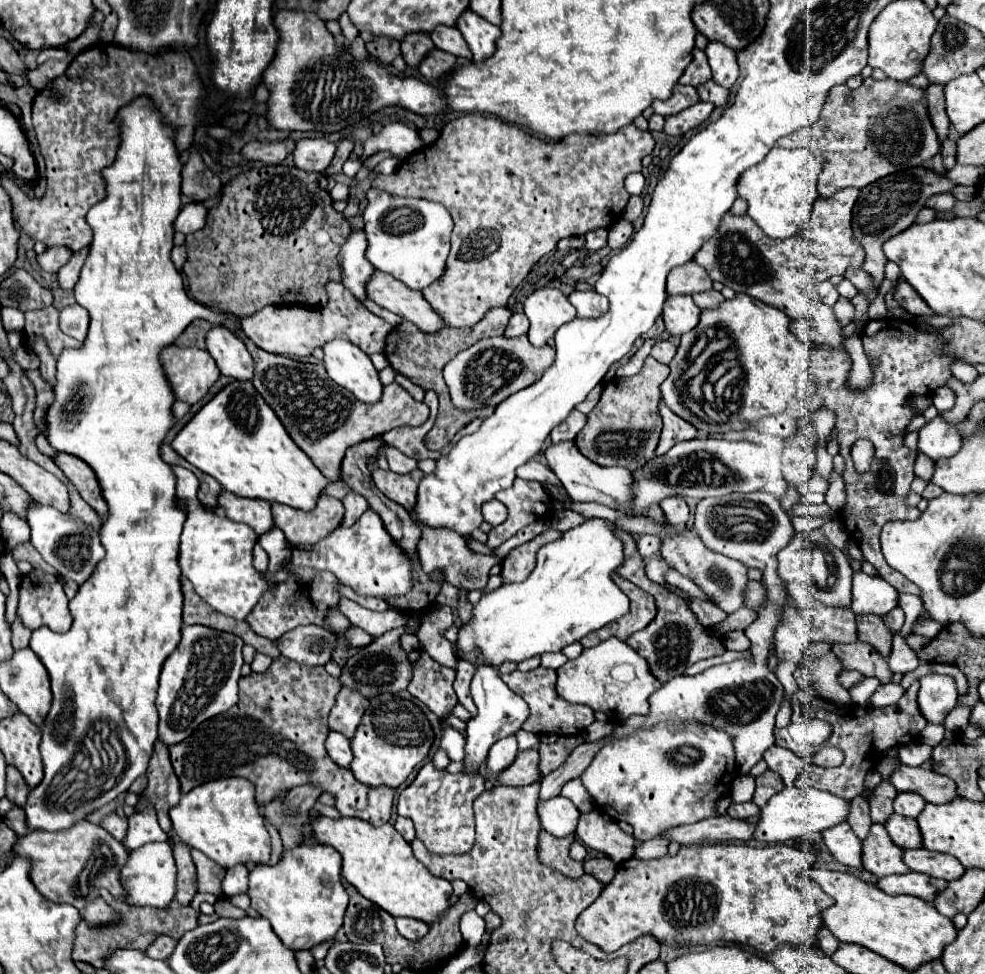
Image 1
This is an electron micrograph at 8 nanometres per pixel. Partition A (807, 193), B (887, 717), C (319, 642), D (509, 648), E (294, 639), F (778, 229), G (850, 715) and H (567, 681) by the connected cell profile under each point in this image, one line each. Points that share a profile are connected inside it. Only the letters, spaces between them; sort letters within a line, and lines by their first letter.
A F
B G
C E
D
H

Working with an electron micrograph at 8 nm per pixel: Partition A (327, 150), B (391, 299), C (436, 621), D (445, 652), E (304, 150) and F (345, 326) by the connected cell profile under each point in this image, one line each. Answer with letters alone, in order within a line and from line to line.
A E
B
C D
F

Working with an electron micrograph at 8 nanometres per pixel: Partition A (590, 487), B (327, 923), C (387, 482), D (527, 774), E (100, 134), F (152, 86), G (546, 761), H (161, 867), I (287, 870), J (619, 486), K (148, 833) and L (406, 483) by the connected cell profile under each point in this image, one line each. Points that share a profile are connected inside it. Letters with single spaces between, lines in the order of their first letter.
A J
B I
C L
D
E F
G
H
K

